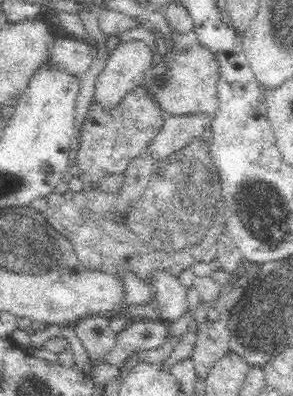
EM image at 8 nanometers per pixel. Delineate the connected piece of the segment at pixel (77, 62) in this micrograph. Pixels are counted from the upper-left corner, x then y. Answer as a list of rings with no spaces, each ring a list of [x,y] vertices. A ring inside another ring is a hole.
[[[76,37],[60,38],[49,47],[51,59],[63,65],[70,73],[79,75],[87,71],[94,61],[98,48],[94,41]]]

